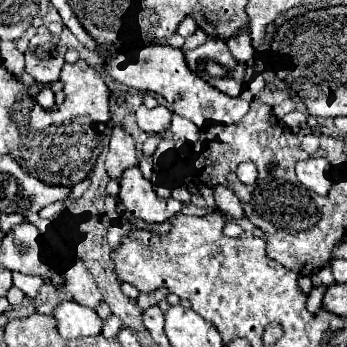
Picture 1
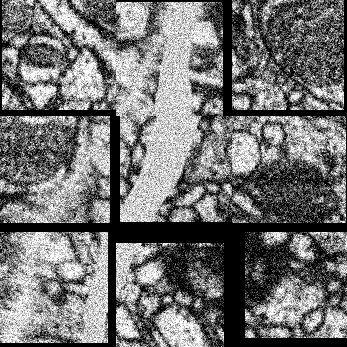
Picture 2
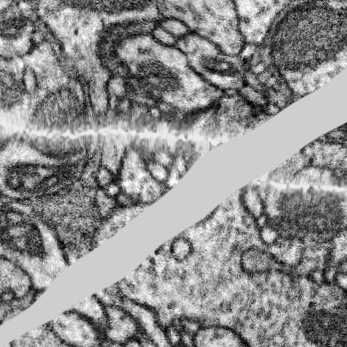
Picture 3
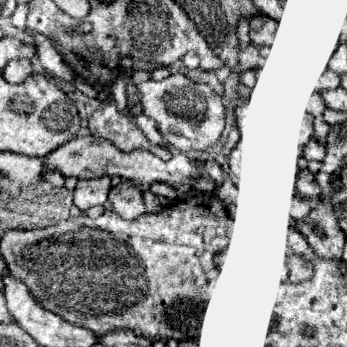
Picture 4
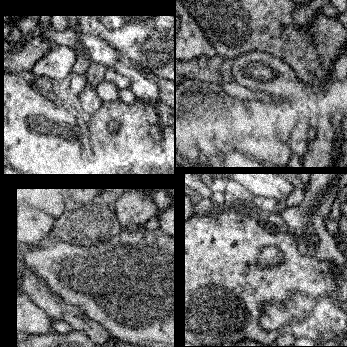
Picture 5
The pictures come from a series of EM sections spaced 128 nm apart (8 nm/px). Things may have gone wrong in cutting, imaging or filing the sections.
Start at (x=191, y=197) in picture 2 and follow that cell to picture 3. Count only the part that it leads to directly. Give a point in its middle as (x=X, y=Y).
(x=134, y=178)

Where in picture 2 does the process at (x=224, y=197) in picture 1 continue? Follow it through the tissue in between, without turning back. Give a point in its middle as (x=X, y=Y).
(x=246, y=204)

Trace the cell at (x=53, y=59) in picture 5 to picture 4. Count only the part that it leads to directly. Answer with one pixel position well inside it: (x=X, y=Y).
(x=8, y=48)

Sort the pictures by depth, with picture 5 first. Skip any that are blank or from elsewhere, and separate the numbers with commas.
5, 4, 3, 1, 2

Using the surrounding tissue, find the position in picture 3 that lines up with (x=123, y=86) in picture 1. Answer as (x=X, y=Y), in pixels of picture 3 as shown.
(x=93, y=60)

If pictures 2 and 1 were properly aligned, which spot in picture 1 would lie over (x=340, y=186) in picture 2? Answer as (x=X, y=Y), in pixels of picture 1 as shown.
(x=321, y=201)

